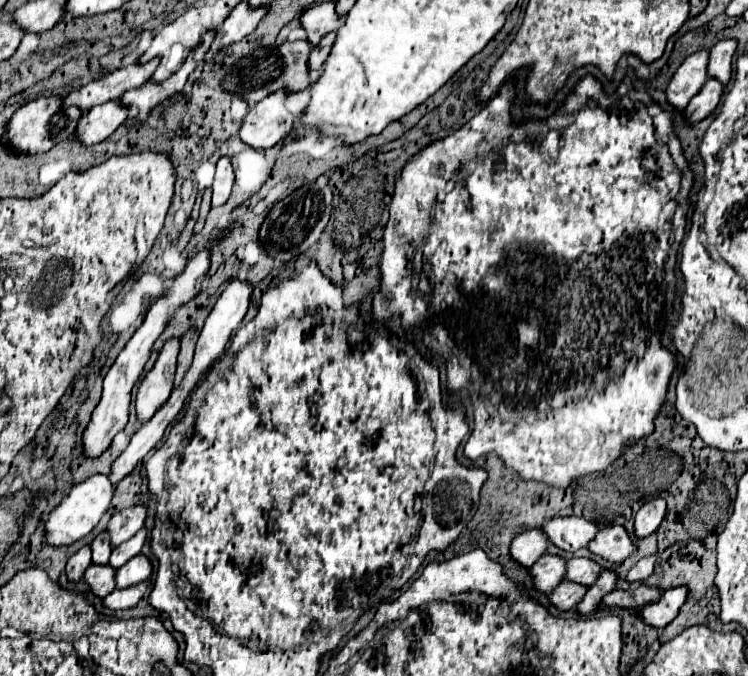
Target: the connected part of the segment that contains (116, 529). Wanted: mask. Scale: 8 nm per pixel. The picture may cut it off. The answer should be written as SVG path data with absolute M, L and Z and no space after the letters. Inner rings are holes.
M142 504L116 512L108 524L112 546L120 546L122 542L130 540L140 528L144 528L146 518L148 518L148 508Z

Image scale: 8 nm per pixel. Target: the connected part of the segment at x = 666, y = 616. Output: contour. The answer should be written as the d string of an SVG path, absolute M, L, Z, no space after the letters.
M676 586L676 588L666 590L658 602L648 604L648 606L640 608L638 612L646 624L650 624L654 628L666 628L678 616L686 598L688 598L688 588Z

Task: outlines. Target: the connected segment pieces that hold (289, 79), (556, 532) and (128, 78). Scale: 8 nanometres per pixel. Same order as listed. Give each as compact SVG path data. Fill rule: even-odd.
M296 40L296 42L284 42L278 50L270 48L260 48L254 54L240 58L232 72L226 76L224 88L242 94L248 104L260 102L262 98L270 96L272 92L280 88L288 88L290 92L300 92L306 86L310 86L310 68L308 68L308 56L310 56L312 44L306 40Z
M558 516L542 526L550 542L566 552L576 552L598 534L598 524L580 516Z
M150 60L146 64L132 64L132 66L126 66L126 68L118 68L118 70L110 72L110 74L98 78L98 80L88 82L80 90L70 92L64 98L62 106L64 108L78 106L80 110L86 112L92 106L106 104L106 102L112 102L112 100L120 100L124 92L144 86L144 82L148 82L152 78L154 68L156 68L156 60Z

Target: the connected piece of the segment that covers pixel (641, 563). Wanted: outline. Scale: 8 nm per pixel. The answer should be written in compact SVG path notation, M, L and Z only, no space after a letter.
M644 556L640 558L628 572L628 580L630 582L642 582L646 580L652 572L654 572L654 566L656 566L656 556Z

